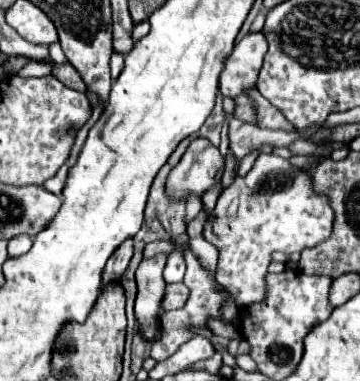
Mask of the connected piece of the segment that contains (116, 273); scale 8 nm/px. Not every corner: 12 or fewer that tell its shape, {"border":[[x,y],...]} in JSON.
{"border":[[133,237],[109,257],[103,283],[119,281],[133,257]]}

